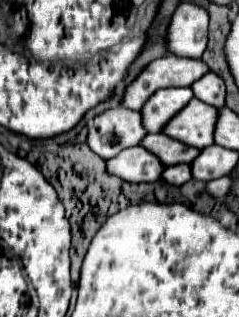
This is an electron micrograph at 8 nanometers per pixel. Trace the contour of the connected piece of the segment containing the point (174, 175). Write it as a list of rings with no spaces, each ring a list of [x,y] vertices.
[[[190,164],[168,166],[168,168],[164,168],[164,172],[162,172],[162,176],[160,176],[162,182],[174,184],[174,186],[180,186],[180,184],[188,182],[190,178],[192,178],[192,174],[190,174]]]

